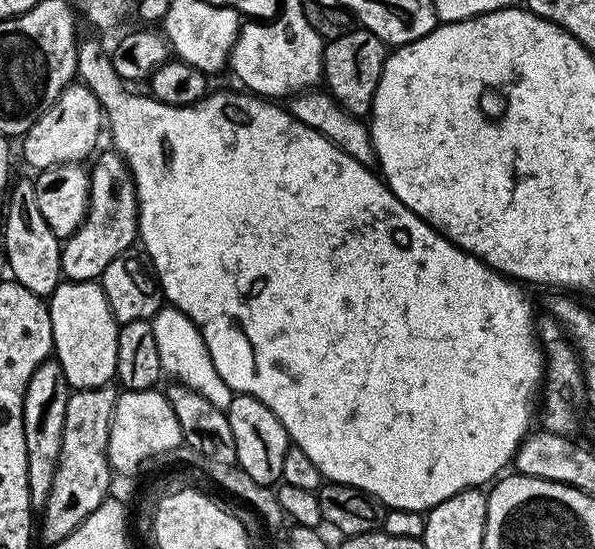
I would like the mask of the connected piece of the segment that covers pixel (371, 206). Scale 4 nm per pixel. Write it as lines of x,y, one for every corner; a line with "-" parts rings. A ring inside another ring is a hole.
81,40
78,45
78,77
100,100
100,108
106,114
107,128
112,128
112,141
116,144
113,145
115,152
123,157
128,164
128,170
132,173
132,178
136,184
136,198
138,199
138,241
143,252
147,253
154,263
156,275
160,278
160,286
164,289
167,304
171,308
185,313
196,324
206,347
210,351
210,359
214,359
214,367
218,370
218,375
222,375
222,379
226,379
226,383
231,387
233,394
245,393
251,397
257,397
262,403
266,403
266,407
270,407
270,411
274,411
274,415
278,415
282,427
286,427
291,444
297,445
302,451
306,451
306,455
310,455
310,459
314,459
314,463
318,463
318,471
323,473
329,482
337,485
353,485
355,489
360,489
363,493
378,498
388,509
427,511
434,508
438,503
450,499
450,495
458,495
463,489
475,489
495,482
498,475
507,470
504,468
507,465
509,468
513,464
516,452
520,450
524,438
533,428
534,409
532,413
532,404
535,401
537,404
538,394
541,392
546,372
544,350
541,349
540,342
536,339
536,322
534,312
532,313
532,301
528,298
527,291
524,290
527,288
521,282
505,277
497,269
491,269
487,263
477,259
473,253
468,253
465,249
459,249
455,243
449,241
447,237
443,237
437,229
426,224
418,215
414,215
414,211
407,209
388,190
388,186
369,166
358,163
358,159
346,155
334,143
330,143
330,139
326,139
318,131
308,127
306,123
292,117
283,104
273,103
271,100
249,91
239,91
240,93
215,93
215,91
212,91
198,103
186,107
167,105
161,101
156,101
150,95
139,97
136,93
127,93
124,90
127,89
125,82
121,81
120,76
112,70
111,56
99,57
96,54
95,45
84,40

